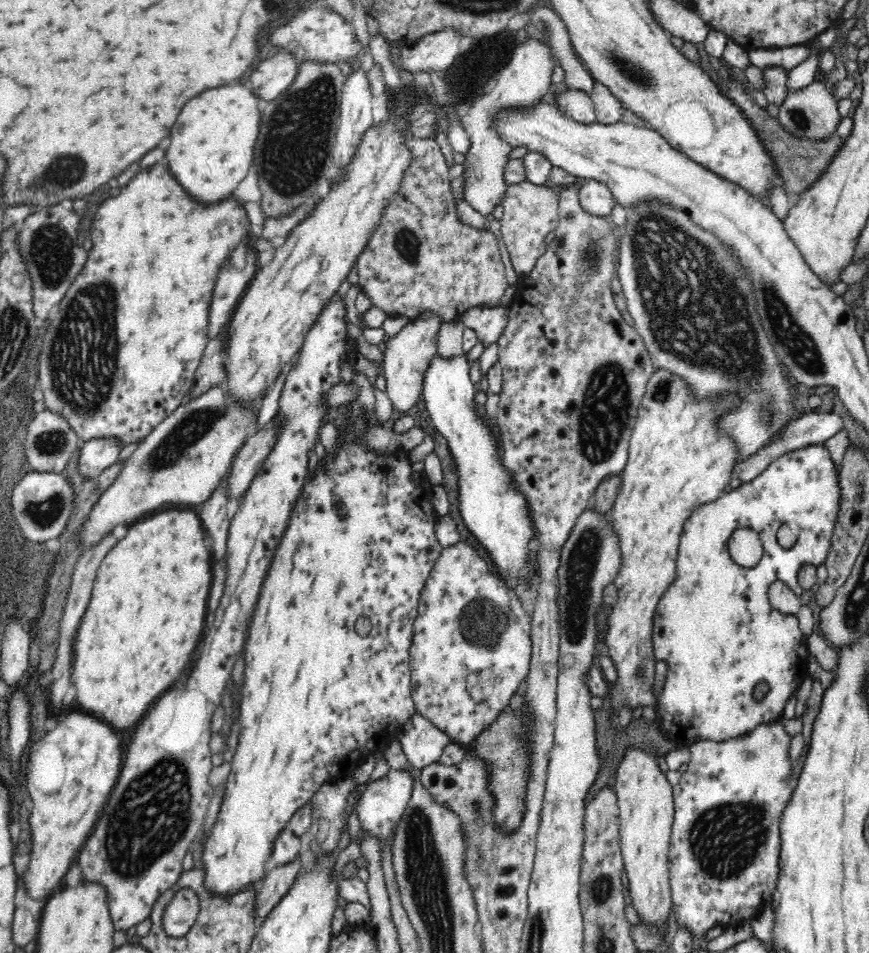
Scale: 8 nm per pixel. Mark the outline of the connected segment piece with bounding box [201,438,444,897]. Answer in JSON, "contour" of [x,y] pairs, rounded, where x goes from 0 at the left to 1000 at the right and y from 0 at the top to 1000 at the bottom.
{"contour":[[[389,460],[389,472],[387,473],[387,477],[384,481],[377,481],[376,487],[372,492],[367,491],[362,496],[362,501],[354,505],[348,513],[345,523],[342,525],[342,530],[335,539],[333,549],[330,550],[329,556],[327,557],[325,569],[322,569],[320,573],[320,577],[318,577],[318,583],[315,583],[315,588],[313,588],[313,592],[310,595],[308,602],[301,613],[301,617],[296,630],[296,634],[293,637],[293,642],[291,643],[291,648],[289,650],[289,654],[287,655],[287,664],[285,669],[283,673],[282,678],[282,705],[281,705],[281,718],[277,721],[277,733],[274,736],[275,740],[275,751],[274,751],[274,759],[275,759],[275,767],[274,767],[274,776],[270,789],[268,790],[268,795],[266,799],[266,807],[265,811],[260,817],[251,851],[251,857],[245,865],[244,870],[242,871],[239,877],[237,877],[235,884],[235,891],[232,893],[232,907],[234,912],[236,915],[235,919],[235,931],[244,941],[261,941],[262,939],[272,938],[274,935],[282,935],[287,933],[292,928],[299,928],[300,923],[305,920],[306,912],[304,912],[304,907],[306,907],[306,902],[312,899],[315,882],[318,878],[327,871],[330,863],[334,861],[338,854],[341,854],[342,850],[345,850],[350,845],[352,845],[357,837],[361,835],[361,832],[365,831],[368,825],[373,824],[375,821],[380,818],[386,818],[388,816],[392,816],[398,814],[403,811],[403,808],[409,808],[409,805],[412,802],[414,791],[419,789],[419,787],[434,787],[443,782],[445,779],[446,772],[451,770],[451,768],[456,768],[463,760],[466,760],[470,757],[470,753],[474,751],[476,748],[480,747],[476,741],[476,736],[474,735],[473,728],[475,724],[475,718],[473,717],[473,708],[472,708],[472,694],[471,694],[471,680],[474,676],[474,668],[475,668],[475,655],[478,650],[482,646],[480,639],[483,630],[483,624],[488,614],[493,610],[495,605],[495,600],[499,597],[499,592],[504,589],[506,584],[506,579],[510,577],[505,571],[504,566],[502,565],[502,559],[499,558],[499,550],[502,550],[502,541],[504,538],[497,534],[495,530],[495,523],[488,523],[488,514],[486,514],[486,508],[479,507],[474,504],[474,488],[473,485],[470,484],[468,481],[468,473],[465,472],[456,472],[451,475],[433,475],[430,473],[426,473],[423,469],[419,469],[419,467],[414,467],[414,465],[410,465],[410,463],[400,463],[397,467],[394,467],[394,464],[390,464]]]}

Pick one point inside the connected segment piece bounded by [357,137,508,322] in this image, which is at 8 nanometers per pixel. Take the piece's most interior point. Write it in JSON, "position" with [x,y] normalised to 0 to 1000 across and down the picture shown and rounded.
{"position":[483,270]}

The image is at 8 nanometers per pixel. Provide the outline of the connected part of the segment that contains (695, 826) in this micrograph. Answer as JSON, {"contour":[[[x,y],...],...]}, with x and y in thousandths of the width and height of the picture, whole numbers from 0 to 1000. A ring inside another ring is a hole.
{"contour":[[[896,754],[877,759],[860,771],[849,774],[841,774],[837,778],[822,779],[807,776],[795,781],[794,800],[791,800],[791,807],[787,815],[784,815],[781,822],[773,825],[773,834],[776,834],[776,861],[770,886],[770,927],[772,930],[772,942],[774,943],[774,957],[779,972],[789,975],[796,979],[796,982],[811,981],[824,971],[849,971],[855,965],[863,965],[876,954],[886,948],[888,938],[893,934],[893,923],[895,923],[895,896],[898,896],[898,872],[895,863],[900,857],[900,850],[909,839],[914,825],[909,823],[909,808],[911,801],[907,794],[907,783],[909,783],[909,772],[904,770]]]}

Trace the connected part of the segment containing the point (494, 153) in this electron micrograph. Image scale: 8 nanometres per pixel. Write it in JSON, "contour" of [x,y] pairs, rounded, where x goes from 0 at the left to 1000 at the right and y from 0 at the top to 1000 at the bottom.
{"contour":[[[608,41],[591,51],[587,65],[568,82],[563,94],[532,116],[532,131],[542,147],[542,154],[535,162],[536,170],[533,172],[534,210],[552,225],[566,224],[571,214],[581,208],[583,195],[578,183],[587,170],[585,159],[590,156],[573,144],[564,124],[578,113],[596,113],[623,107],[633,97],[634,78],[640,67],[628,45],[619,41]]]}

